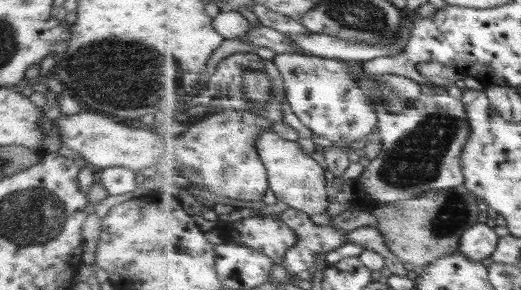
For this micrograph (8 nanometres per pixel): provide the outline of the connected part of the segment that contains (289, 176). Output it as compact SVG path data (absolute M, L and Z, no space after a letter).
M275 129L263 131L257 140L257 147L261 159L269 173L270 187L276 197L286 202L291 208L296 208L300 213L317 214L325 213L329 207L329 195L327 195L327 179L325 169L319 161L305 153L303 147L297 141L290 141L281 137Z

